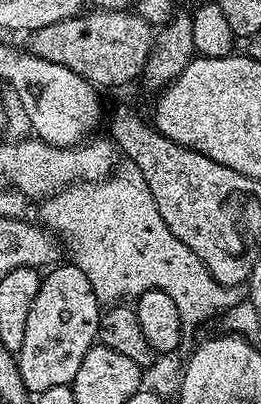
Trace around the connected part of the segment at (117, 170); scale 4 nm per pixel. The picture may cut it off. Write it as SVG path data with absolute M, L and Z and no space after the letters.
M122 159L115 167L113 172L109 174L109 176L104 177L97 181L78 181L77 183L68 186L68 188L64 188L59 192L54 193L52 196L44 199L41 208L41 217L40 221L42 225L48 228L57 238L62 242L62 245L65 246L70 254L68 256L70 261L79 266L83 274L86 274L87 278L90 278L90 283L92 289L95 290L98 301L101 302L117 302L119 298L136 298L141 296L147 290L151 289L161 289L165 294L170 295L172 299L174 299L176 306L179 309L179 316L182 323L182 329L184 331L189 332L189 330L193 330L196 328L197 324L201 324L213 316L217 315L219 312L233 307L237 302L243 300L245 298L245 292L242 287L236 286L224 286L219 281L217 281L214 276L212 276L211 272L209 272L207 266L203 264L201 258L193 252L193 250L189 249L186 244L183 244L179 238L173 235L173 232L169 230L167 224L161 217L159 213L159 208L157 208L157 204L155 204L155 200L153 200L153 194L151 194L151 190L149 190L149 186L145 183L145 179L143 178L141 171L137 166L130 161L129 159Z

